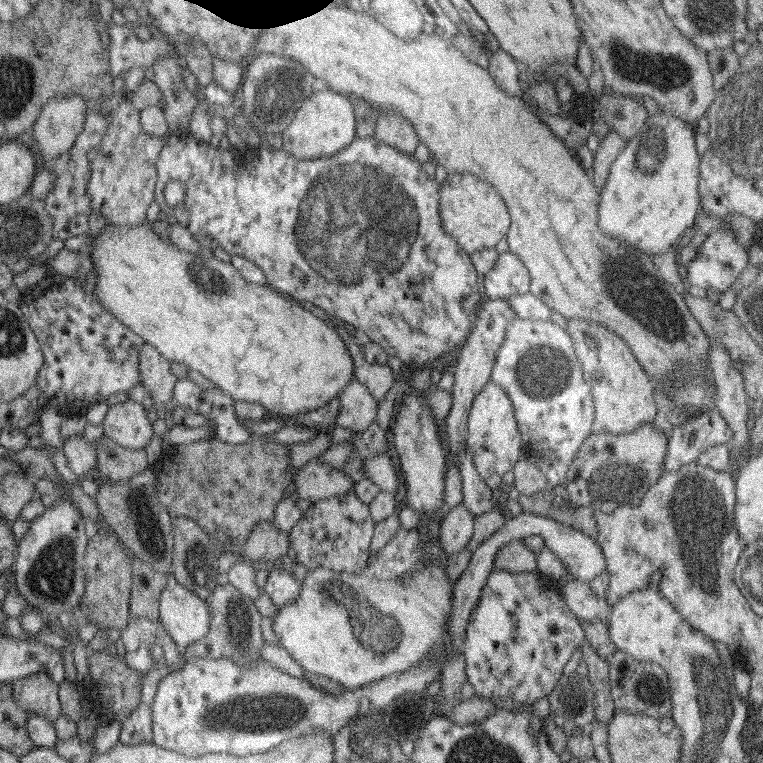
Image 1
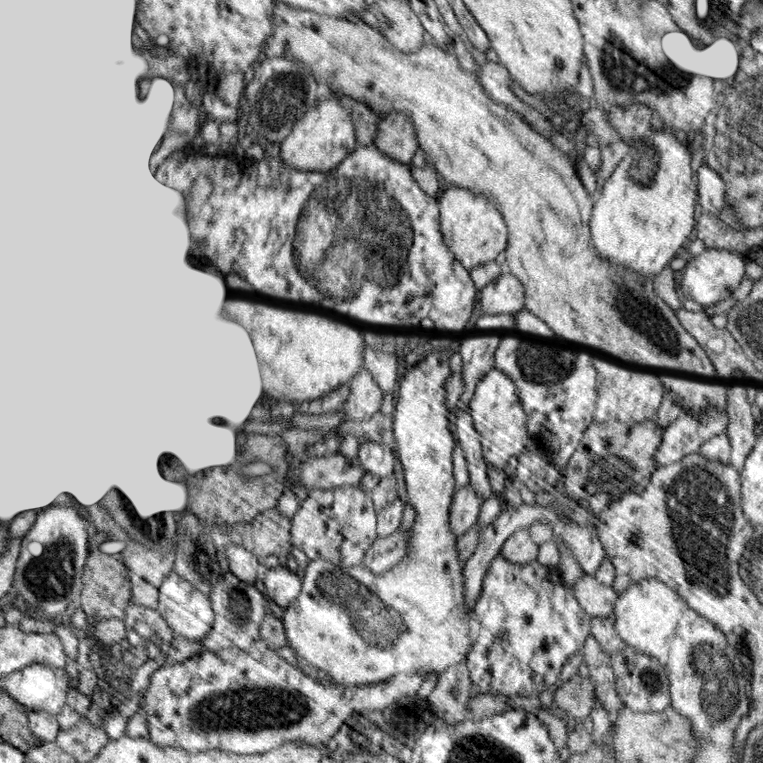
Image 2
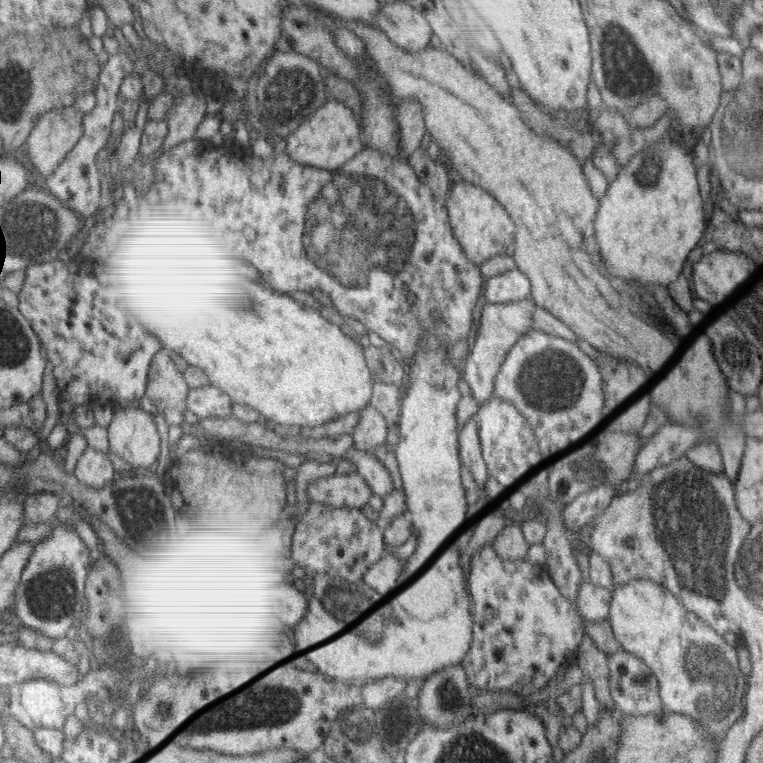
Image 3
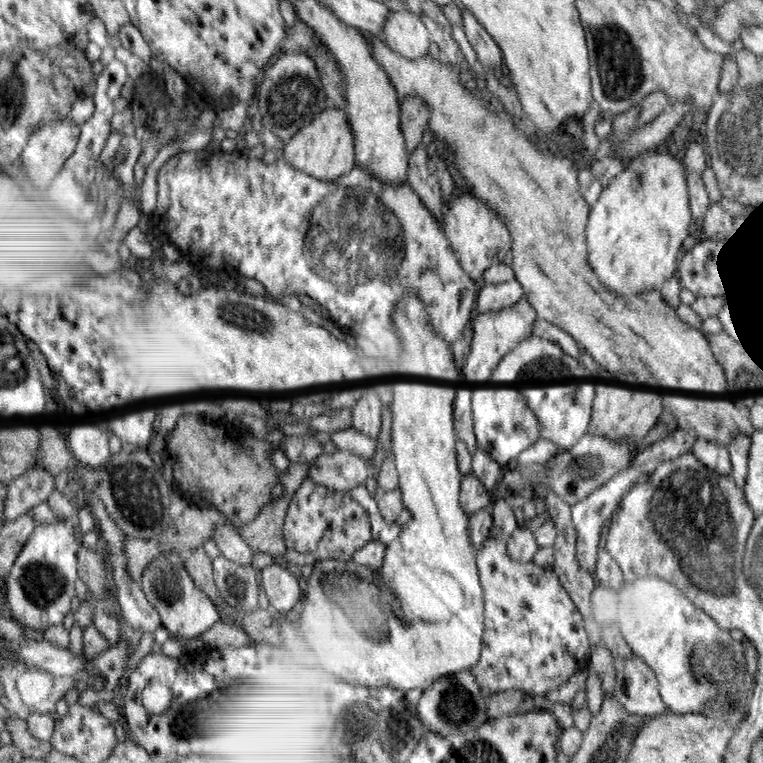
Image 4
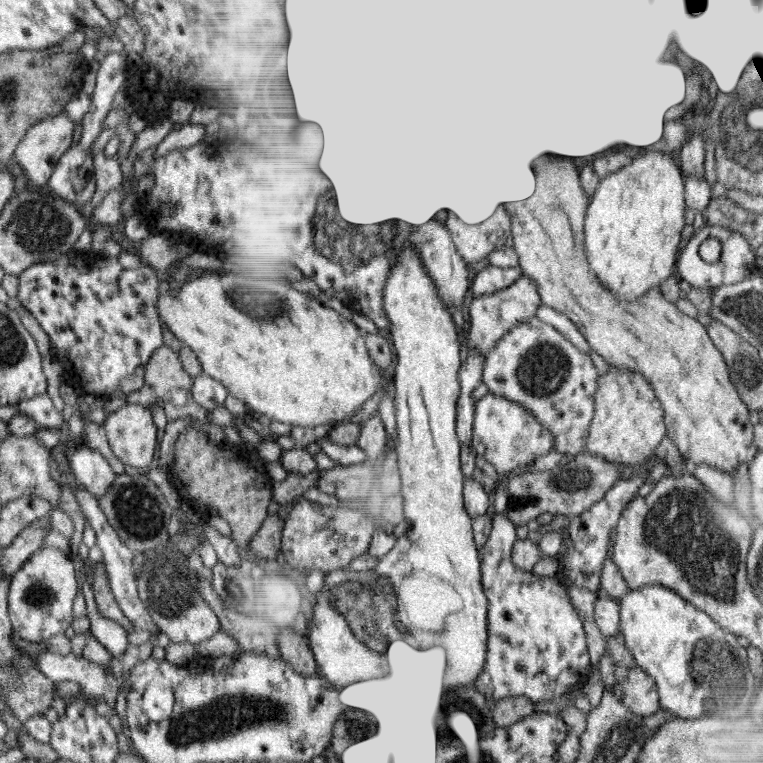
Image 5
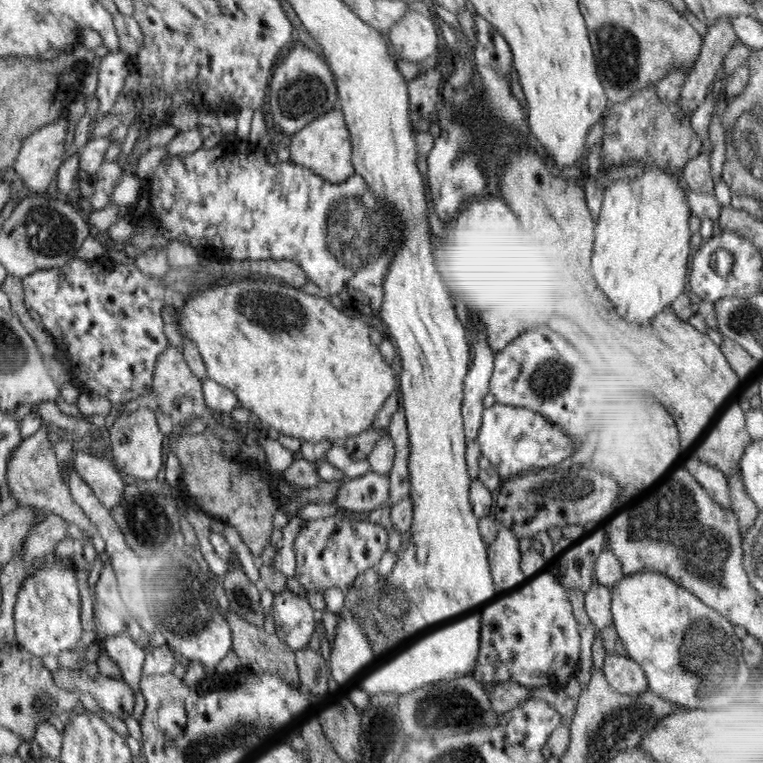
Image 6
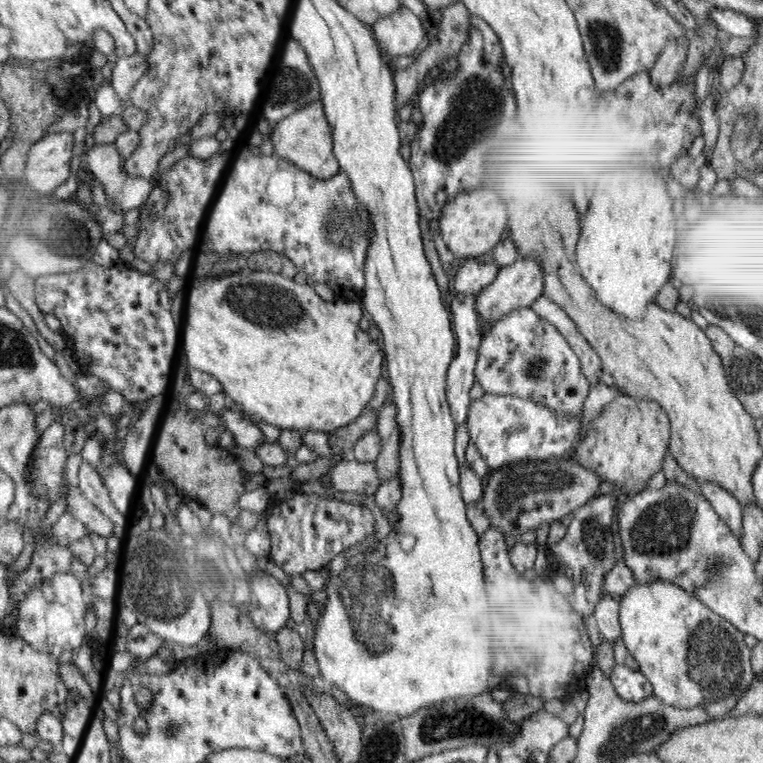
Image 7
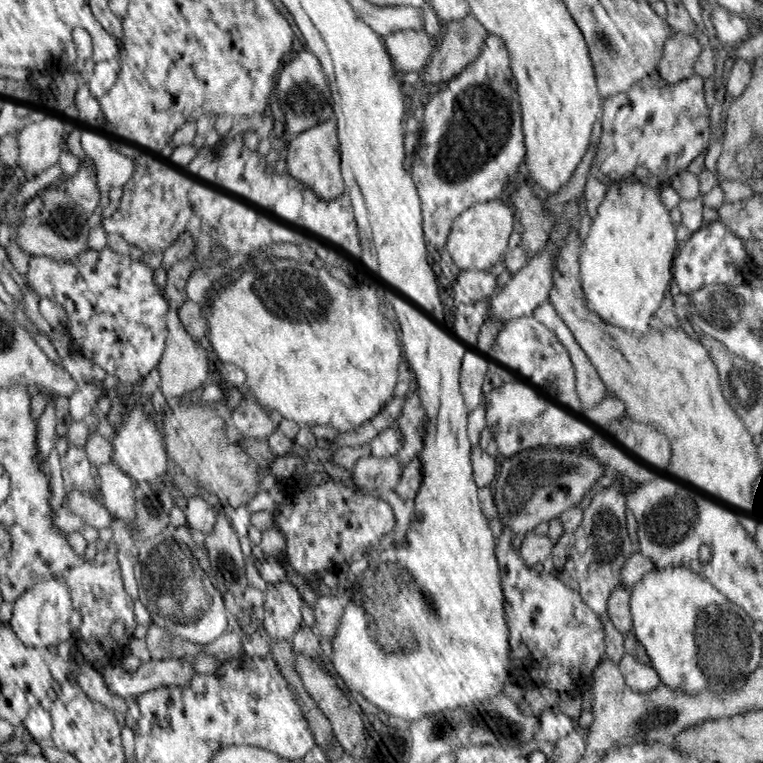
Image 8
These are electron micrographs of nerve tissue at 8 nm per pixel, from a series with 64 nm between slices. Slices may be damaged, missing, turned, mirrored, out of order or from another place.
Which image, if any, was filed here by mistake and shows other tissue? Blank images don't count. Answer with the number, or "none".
none

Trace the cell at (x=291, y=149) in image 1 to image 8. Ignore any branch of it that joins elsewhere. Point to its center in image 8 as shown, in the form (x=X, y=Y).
(x=316, y=156)

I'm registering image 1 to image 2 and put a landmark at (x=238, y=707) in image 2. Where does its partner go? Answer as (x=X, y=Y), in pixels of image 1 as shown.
(x=237, y=711)

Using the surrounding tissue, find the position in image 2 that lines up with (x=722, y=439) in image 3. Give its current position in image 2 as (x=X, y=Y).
(x=733, y=436)

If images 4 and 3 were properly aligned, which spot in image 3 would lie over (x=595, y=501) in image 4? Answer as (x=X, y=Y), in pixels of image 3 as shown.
(x=587, y=502)

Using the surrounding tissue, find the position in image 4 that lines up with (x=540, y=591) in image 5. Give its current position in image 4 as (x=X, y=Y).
(x=540, y=582)

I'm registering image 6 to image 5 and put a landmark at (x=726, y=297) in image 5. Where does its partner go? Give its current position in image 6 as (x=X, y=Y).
(x=739, y=313)

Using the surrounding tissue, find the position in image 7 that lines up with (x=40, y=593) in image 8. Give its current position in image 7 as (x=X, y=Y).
(x=49, y=600)

